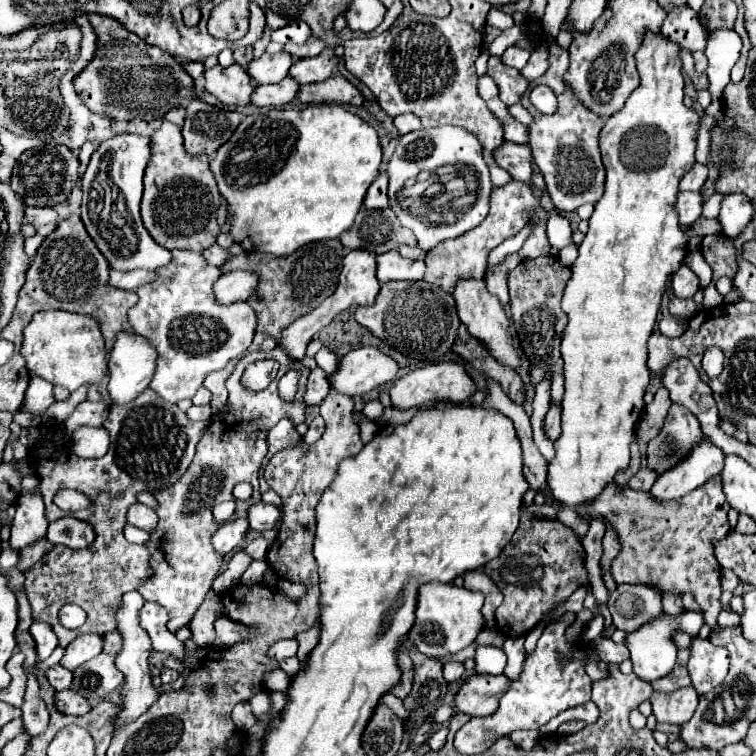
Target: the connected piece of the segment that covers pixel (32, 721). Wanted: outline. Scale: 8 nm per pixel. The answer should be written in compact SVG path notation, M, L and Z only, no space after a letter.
M25 670L25 672L27 672L27 690L25 690L23 706L21 706L21 712L23 712L21 718L23 718L25 732L29 736L35 736L39 732L45 732L49 724L49 712L45 708L45 702L39 696L37 676L33 676L31 670Z

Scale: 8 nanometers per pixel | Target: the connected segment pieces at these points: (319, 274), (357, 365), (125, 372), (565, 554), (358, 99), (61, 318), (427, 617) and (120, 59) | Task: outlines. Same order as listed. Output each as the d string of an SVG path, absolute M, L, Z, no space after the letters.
M337 238L309 244L297 250L293 256L265 256L261 252L243 252L239 256L229 256L229 260L219 268L223 274L231 270L249 270L259 276L257 292L251 296L249 306L257 314L257 332L265 332L279 342L281 330L287 328L297 318L313 312L327 296L337 288L343 262L343 246Z
M357 348L343 356L341 368L333 378L333 384L339 392L345 392L349 396L367 394L381 384L393 382L397 370L399 364L391 356L383 354L379 348Z
M125 334L117 336L109 354L109 396L113 404L127 404L135 400L153 378L155 352L141 336Z
M525 514L521 516L521 524L513 534L513 540L505 546L505 552L501 552L497 560L485 564L483 570L505 596L503 604L495 612L497 632L505 638L525 636L549 608L567 600L581 584L589 584L585 552L575 532L557 520Z
M331 76L323 82L301 86L299 94L297 94L297 102L301 102L301 104L351 104L351 106L361 106L363 96L343 76Z
M63 310L35 312L23 334L21 354L27 360L31 376L45 378L51 384L61 384L67 390L77 390L83 384L97 384L107 374L105 344L99 322L93 316Z
M423 584L419 592L417 604L417 622L411 628L409 638L417 646L419 652L433 658L443 658L457 654L459 650L467 648L477 634L485 628L485 618L481 614L483 596L481 592L473 592L467 588L457 588L453 584Z
M89 14L89 20L99 38L97 52L89 68L75 80L75 88L89 110L117 116L117 122L153 122L159 114L183 104L193 94L195 86L191 76L171 54L157 46L149 46L111 16Z

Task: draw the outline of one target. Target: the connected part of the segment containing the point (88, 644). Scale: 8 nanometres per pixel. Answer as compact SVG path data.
M81 634L65 648L65 654L63 654L59 664L63 668L67 668L67 670L75 670L77 666L91 660L97 654L101 654L101 636L97 636L97 634Z

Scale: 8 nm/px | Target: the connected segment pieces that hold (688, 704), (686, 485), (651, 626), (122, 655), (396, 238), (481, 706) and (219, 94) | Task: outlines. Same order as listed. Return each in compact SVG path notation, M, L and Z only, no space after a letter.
M693 686L679 688L675 692L659 692L653 690L651 704L653 714L659 722L671 722L671 724L683 724L693 716L697 708L697 692Z
M705 442L701 448L693 450L693 456L689 456L685 464L677 464L677 468L671 468L671 472L661 474L651 486L649 494L657 502L677 500L705 484L705 480L717 476L723 470L723 460L725 454L715 444Z
M685 610L683 614L679 616L667 616L667 614L661 614L659 618L643 624L641 628L633 630L633 632L627 632L625 636L625 646L629 648L631 652L631 662L633 662L633 672L637 676L643 676L643 680L657 680L661 676L667 676L673 666L675 666L675 660L677 660L677 646L673 642L673 636L677 632L687 632L687 634L699 634L701 626L705 624L703 620L703 614L701 612L691 612L691 610Z
M133 590L133 592L125 592L125 594L123 594L121 604L119 604L117 610L115 610L117 632L119 632L121 638L123 638L123 646L121 646L121 650L119 650L119 654L117 654L115 666L117 666L117 670L123 674L125 682L123 682L123 686L117 690L119 696L121 696L121 704L119 704L117 718L113 720L113 732L119 730L119 728L123 728L123 726L127 726L127 724L131 724L131 722L135 722L135 720L137 720L143 712L147 712L147 710L153 706L153 702L167 690L165 684L155 686L155 684L153 684L153 678L151 678L151 672L149 672L149 654L151 654L153 646L151 646L151 638L149 638L147 630L143 630L141 624L139 624L139 610L141 610L143 604L145 604L143 596L141 596L137 590Z
M361 208L353 226L347 228L339 240L345 248L365 248L375 254L389 252L401 244L417 246L417 238L409 228L403 228L391 208L385 210L367 210Z
M473 674L455 694L455 708L469 716L491 716L495 714L499 700L493 696L507 692L507 688L509 678L505 678L503 674Z
M233 64L229 68L215 66L205 70L205 90L213 94L223 104L249 104L249 96L253 94L253 84L249 74L239 66Z

